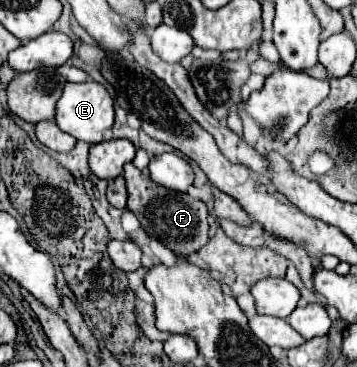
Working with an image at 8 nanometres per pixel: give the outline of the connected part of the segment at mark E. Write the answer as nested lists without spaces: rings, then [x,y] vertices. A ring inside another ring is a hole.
[[[96,81],[66,83],[62,97],[58,99],[58,105],[56,105],[56,125],[64,133],[94,145],[94,143],[102,141],[104,131],[110,129],[112,123],[114,123],[114,101],[108,95],[108,91],[104,89],[104,85],[100,85]]]

